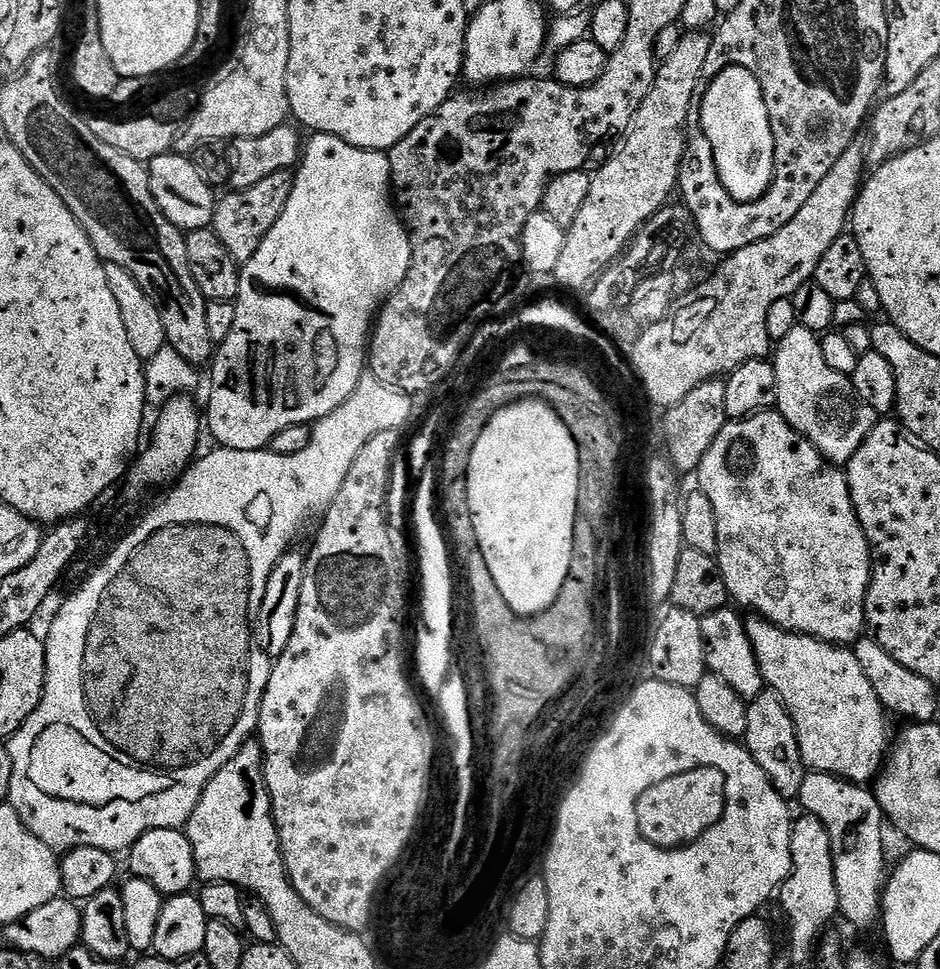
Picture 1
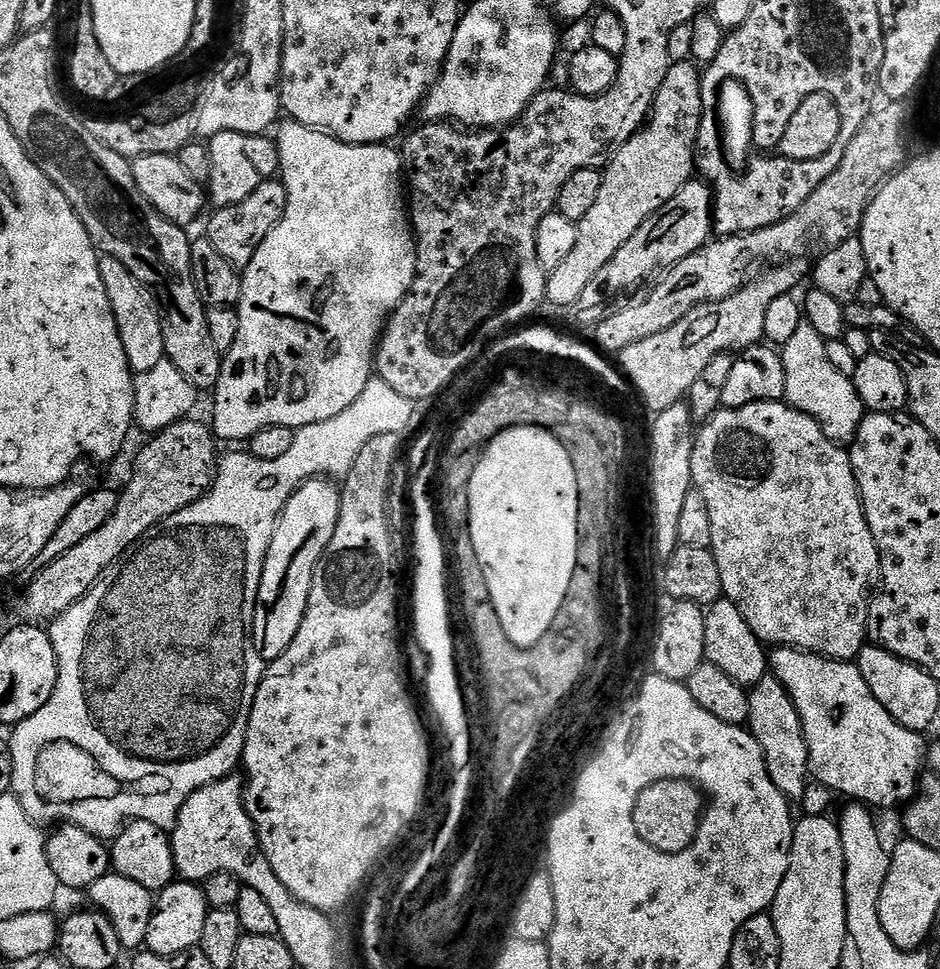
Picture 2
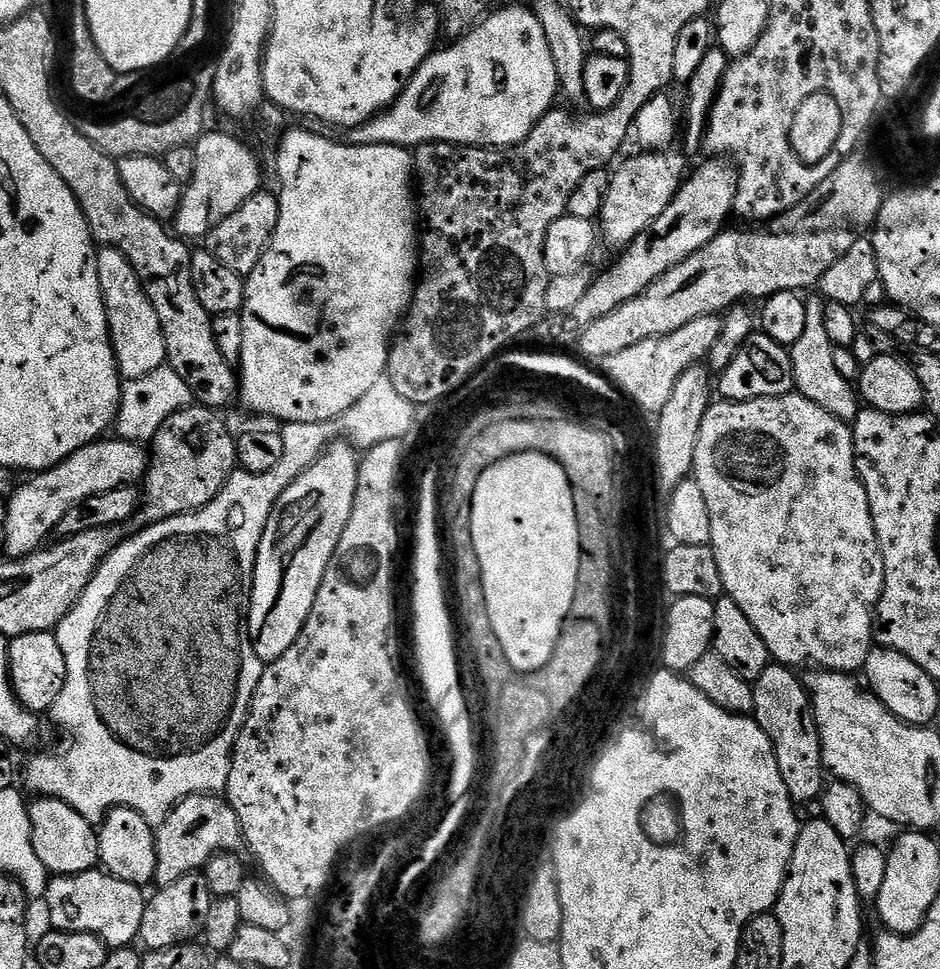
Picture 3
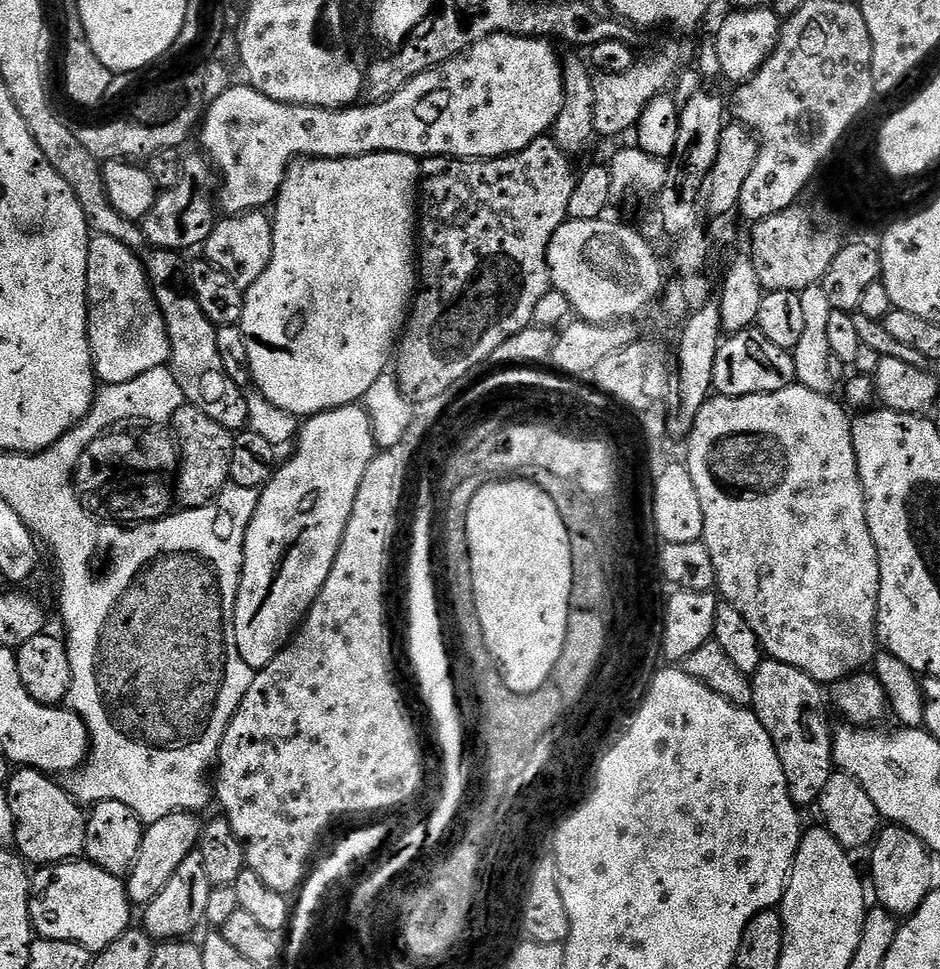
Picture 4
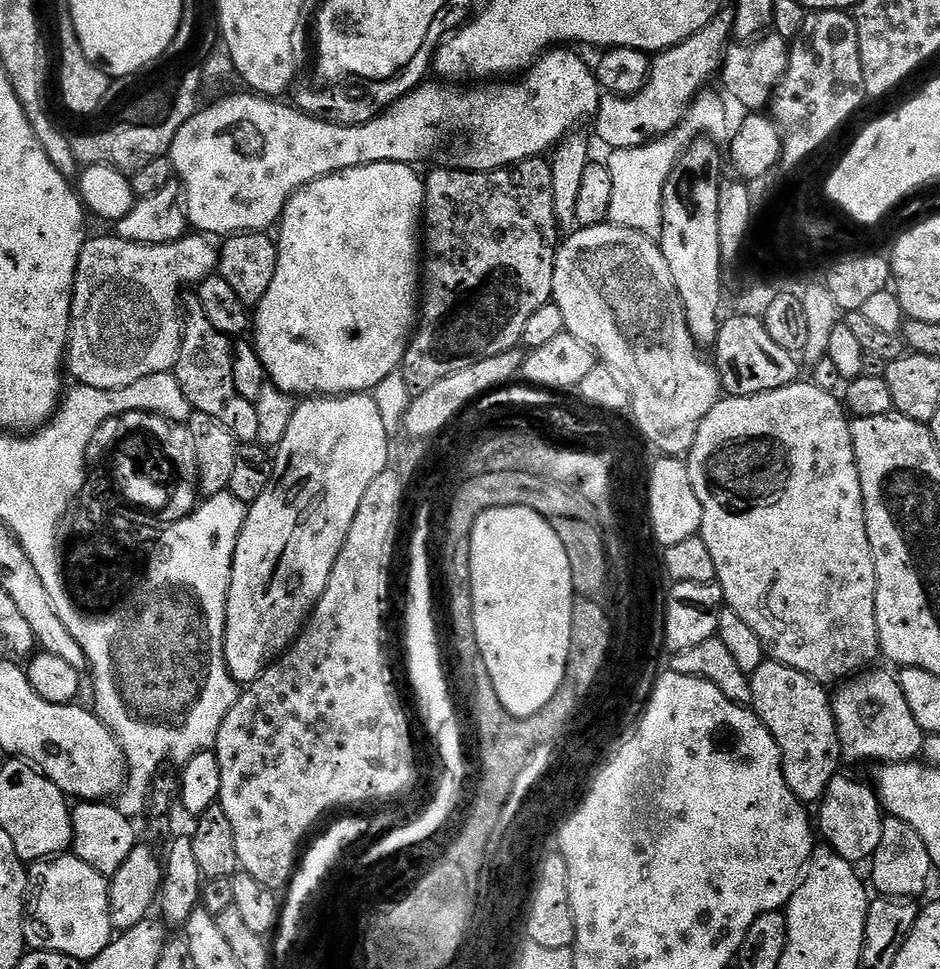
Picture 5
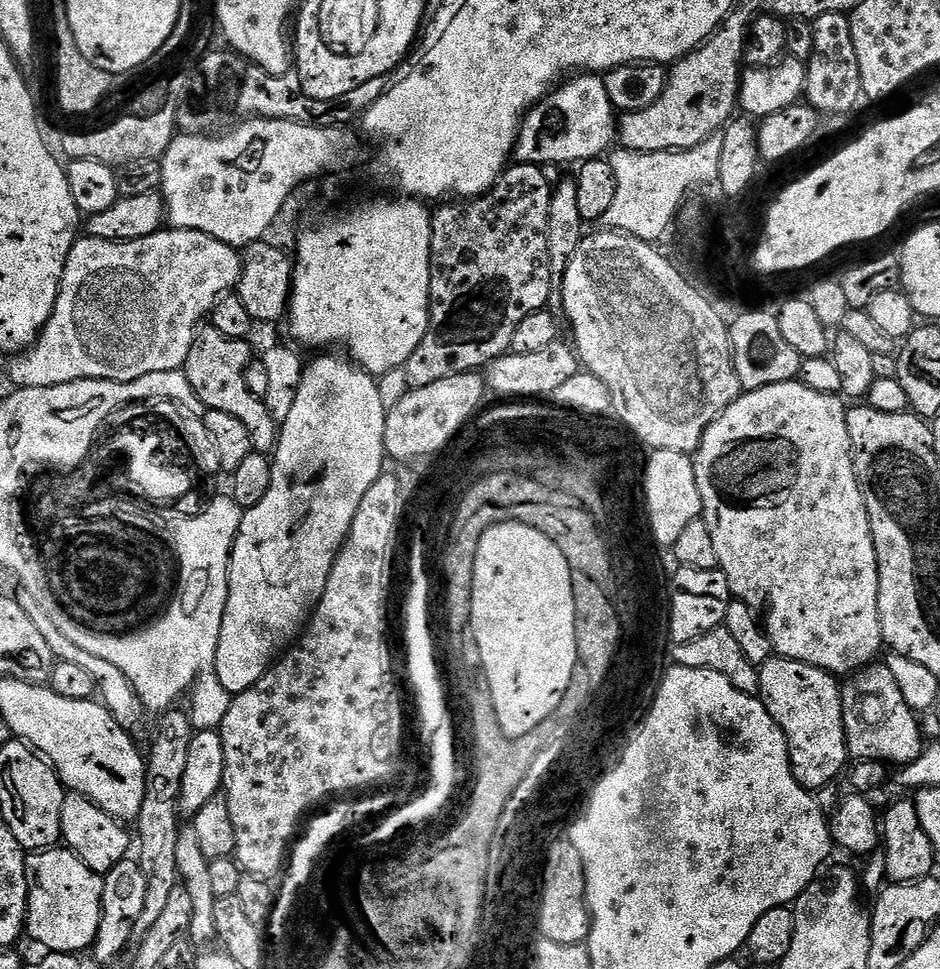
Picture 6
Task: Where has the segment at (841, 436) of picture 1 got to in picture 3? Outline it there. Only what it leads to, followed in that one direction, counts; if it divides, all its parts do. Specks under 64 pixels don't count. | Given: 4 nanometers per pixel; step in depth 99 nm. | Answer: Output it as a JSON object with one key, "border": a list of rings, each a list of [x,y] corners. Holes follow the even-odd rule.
{"border":[[[820,298],[809,299],[806,303],[806,330],[802,330],[802,338],[790,346],[792,353],[792,383],[799,395],[810,398],[810,402],[818,402],[822,410],[828,410],[839,420],[851,422],[856,413],[861,411],[862,404],[858,399],[857,389],[853,381],[842,378],[834,366],[834,348],[830,337],[826,334],[824,322],[825,301]]]}

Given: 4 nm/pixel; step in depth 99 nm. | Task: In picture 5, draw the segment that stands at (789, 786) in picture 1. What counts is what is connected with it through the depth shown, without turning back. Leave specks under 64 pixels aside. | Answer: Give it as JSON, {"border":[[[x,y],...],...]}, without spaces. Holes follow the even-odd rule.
{"border":[[[765,659],[751,673],[752,699],[754,711],[764,725],[771,730],[776,744],[780,747],[780,757],[784,759],[784,777],[790,790],[801,802],[819,801],[824,796],[830,782],[842,767],[839,730],[836,728],[835,714],[832,712],[832,697],[829,689],[817,680],[797,668],[791,668],[779,660]]]}

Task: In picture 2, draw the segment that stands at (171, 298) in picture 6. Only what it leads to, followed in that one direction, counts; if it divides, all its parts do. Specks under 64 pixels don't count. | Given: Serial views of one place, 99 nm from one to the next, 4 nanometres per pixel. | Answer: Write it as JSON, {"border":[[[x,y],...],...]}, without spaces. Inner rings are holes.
{"border":[[[100,256],[100,273],[102,286],[106,286],[106,298],[110,298],[110,306],[114,310],[114,322],[118,322],[118,334],[122,338],[122,346],[126,350],[126,358],[130,362],[133,373],[154,370],[158,362],[165,360],[164,335],[162,326],[164,317],[157,297],[148,285],[138,282],[122,262],[113,256]]]}

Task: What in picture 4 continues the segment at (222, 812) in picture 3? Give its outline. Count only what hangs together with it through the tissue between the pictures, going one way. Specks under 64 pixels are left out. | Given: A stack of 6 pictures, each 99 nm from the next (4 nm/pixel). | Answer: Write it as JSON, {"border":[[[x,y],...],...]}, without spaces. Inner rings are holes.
{"border":[[[175,812],[144,829],[142,846],[138,850],[136,865],[126,877],[128,898],[136,906],[147,906],[166,889],[167,883],[182,865],[183,859],[197,851],[202,831],[201,817],[191,812]]]}

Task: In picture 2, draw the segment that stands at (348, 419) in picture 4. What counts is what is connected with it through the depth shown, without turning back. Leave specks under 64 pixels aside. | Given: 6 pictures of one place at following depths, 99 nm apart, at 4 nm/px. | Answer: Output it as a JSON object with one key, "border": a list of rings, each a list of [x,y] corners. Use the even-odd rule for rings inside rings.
{"border":[[[328,478],[305,480],[286,502],[276,522],[273,541],[260,570],[256,617],[252,619],[250,629],[252,646],[260,651],[261,661],[277,660],[286,646],[294,642],[298,626],[302,626],[312,575],[338,526],[340,488],[331,483],[335,484]]]}

